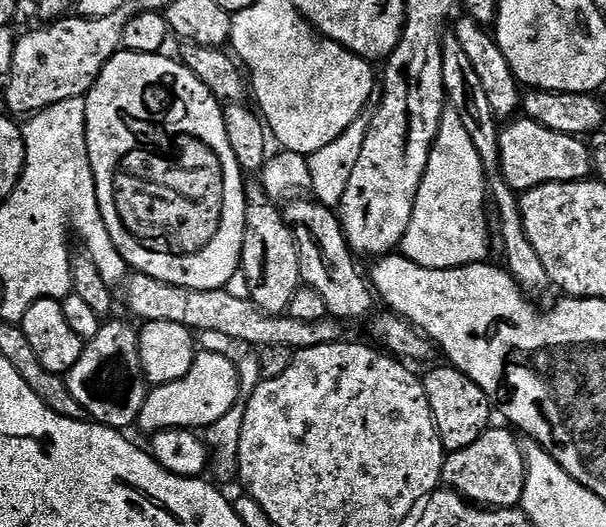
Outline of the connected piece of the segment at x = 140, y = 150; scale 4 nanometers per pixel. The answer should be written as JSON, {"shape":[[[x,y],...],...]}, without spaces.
{"shape":[[[124,50],[111,57],[107,66],[93,83],[93,88],[85,100],[85,137],[89,151],[89,165],[93,167],[93,177],[97,187],[97,201],[103,222],[111,234],[111,242],[119,250],[126,265],[134,273],[150,276],[164,284],[174,284],[191,290],[215,290],[225,288],[235,273],[239,271],[243,238],[245,237],[245,185],[246,177],[237,161],[238,149],[231,146],[227,138],[225,113],[217,97],[195,78],[191,69],[176,59],[168,60],[165,54],[139,54]]]}

